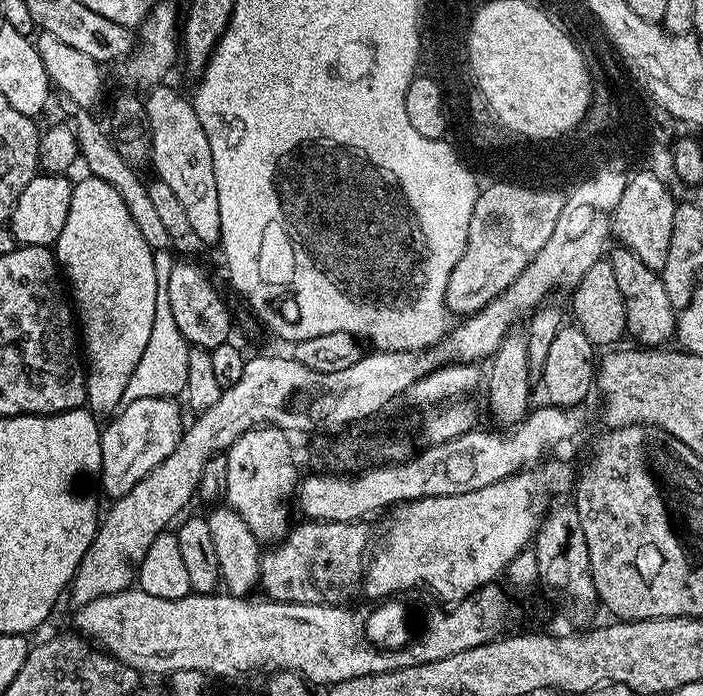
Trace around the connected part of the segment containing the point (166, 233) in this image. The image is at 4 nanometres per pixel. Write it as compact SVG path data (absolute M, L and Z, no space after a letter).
M88 110L73 111L71 127L76 134L76 147L78 149L79 159L84 160L84 164L89 169L91 175L97 176L102 182L110 182L110 186L114 186L118 190L118 194L122 194L122 200L126 202L126 208L130 210L130 216L134 218L134 222L138 225L138 230L142 230L142 238L146 238L146 242L154 250L160 248L173 247L174 241L170 230L166 230L166 226L162 226L160 215L154 207L154 202L150 202L150 194L145 177L140 177L141 173L137 169L132 168L118 154L115 144L112 143L111 135L92 117L93 113Z

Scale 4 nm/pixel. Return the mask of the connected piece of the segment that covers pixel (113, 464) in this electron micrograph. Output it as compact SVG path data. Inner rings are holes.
M163 396L162 398L138 398L138 402L127 402L103 425L100 434L100 449L102 462L98 476L98 484L104 487L109 501L122 498L150 474L178 446L184 434L186 419L180 413L175 399Z

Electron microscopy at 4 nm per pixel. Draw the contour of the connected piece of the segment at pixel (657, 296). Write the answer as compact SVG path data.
M623 246L613 247L606 259L614 270L614 278L618 281L618 290L622 290L622 298L626 306L627 335L636 339L640 346L664 346L673 339L676 330L677 309L670 306L670 297L666 294L666 286L662 286L660 273L655 268L646 266L634 250Z

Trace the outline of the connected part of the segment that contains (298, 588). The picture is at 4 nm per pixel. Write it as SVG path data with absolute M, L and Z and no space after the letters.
M309 519L303 523L297 528L295 525L283 540L261 555L259 587L270 600L343 605L347 596L358 592L366 571L367 523Z

